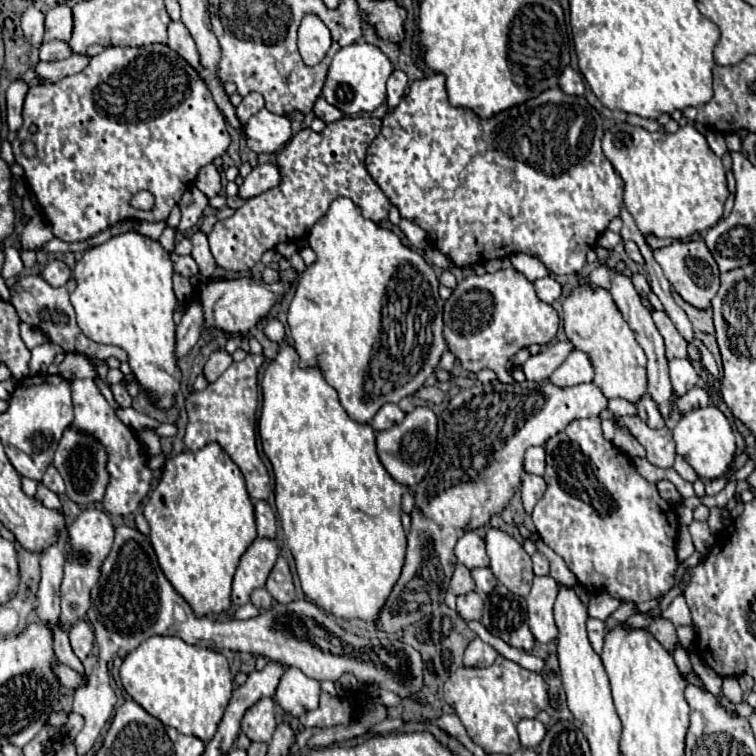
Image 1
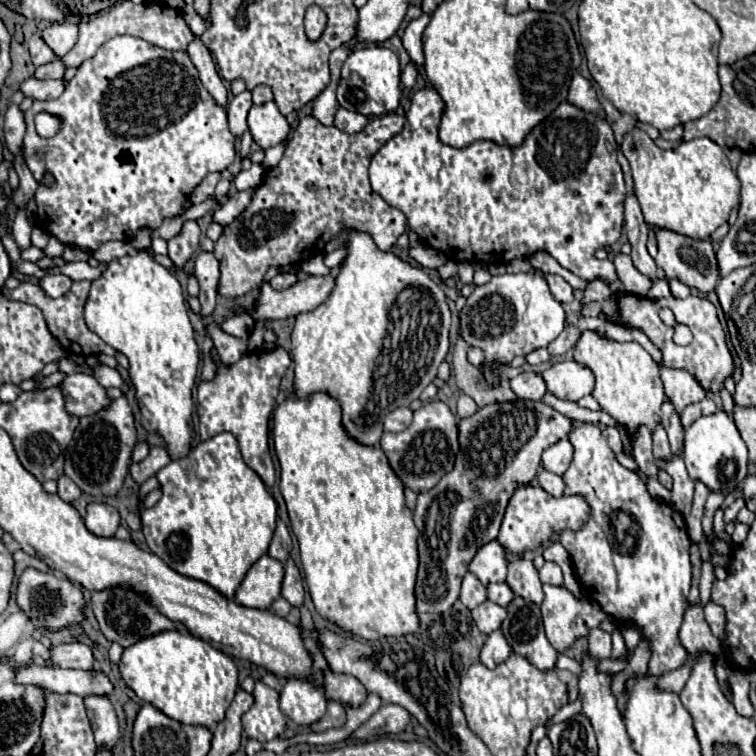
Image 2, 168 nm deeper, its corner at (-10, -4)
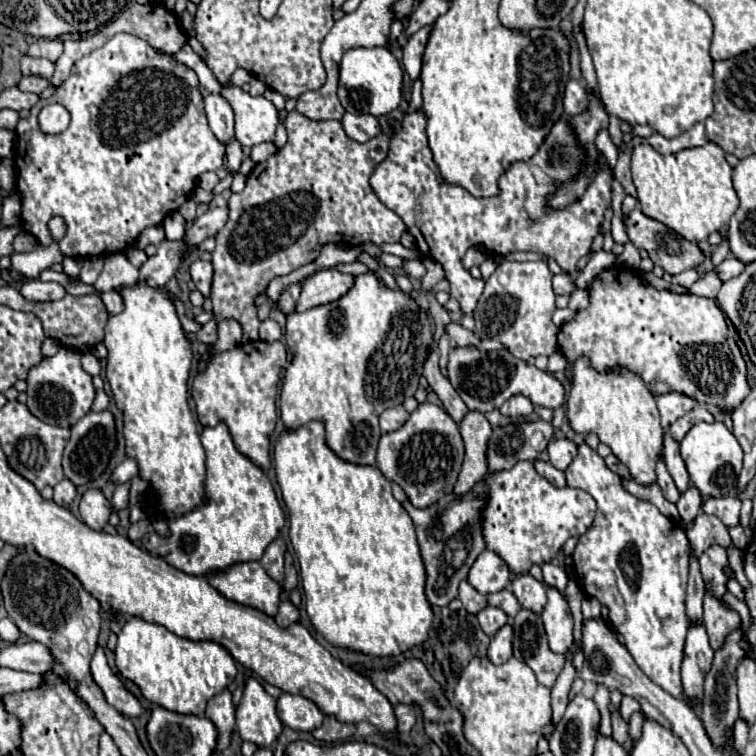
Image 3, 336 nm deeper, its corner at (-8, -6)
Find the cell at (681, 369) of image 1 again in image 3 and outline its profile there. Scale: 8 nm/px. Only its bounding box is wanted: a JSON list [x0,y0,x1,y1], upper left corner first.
[656,392,698,426]

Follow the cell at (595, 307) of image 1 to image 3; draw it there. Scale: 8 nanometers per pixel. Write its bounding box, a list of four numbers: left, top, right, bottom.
[566,356,664,484]

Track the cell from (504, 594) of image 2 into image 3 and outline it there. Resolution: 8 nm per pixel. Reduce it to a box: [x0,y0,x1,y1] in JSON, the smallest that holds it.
[488,588,520,618]

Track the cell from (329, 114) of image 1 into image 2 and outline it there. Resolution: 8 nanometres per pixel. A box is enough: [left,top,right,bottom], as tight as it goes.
[334,108,368,134]

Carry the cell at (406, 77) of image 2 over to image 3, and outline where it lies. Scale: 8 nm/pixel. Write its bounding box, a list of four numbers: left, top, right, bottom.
[402,26,430,80]

